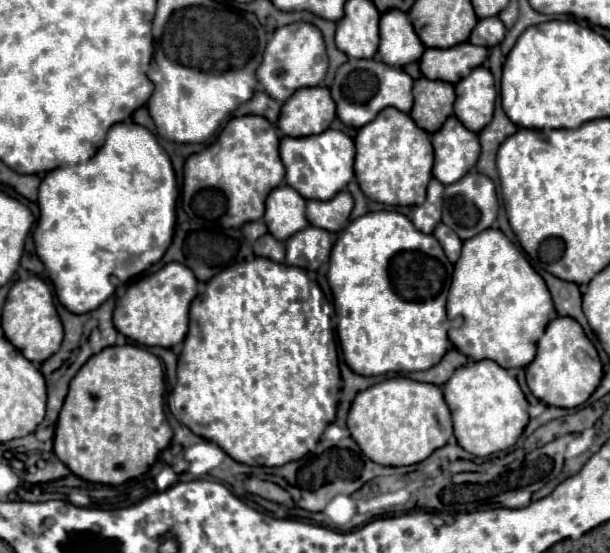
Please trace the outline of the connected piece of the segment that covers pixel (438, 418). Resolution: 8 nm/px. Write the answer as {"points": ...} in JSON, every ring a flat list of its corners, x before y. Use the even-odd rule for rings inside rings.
{"points":[[389,378,359,392,349,410,347,428,361,452,381,466,419,464,453,436,451,414,441,388,409,378]]}

